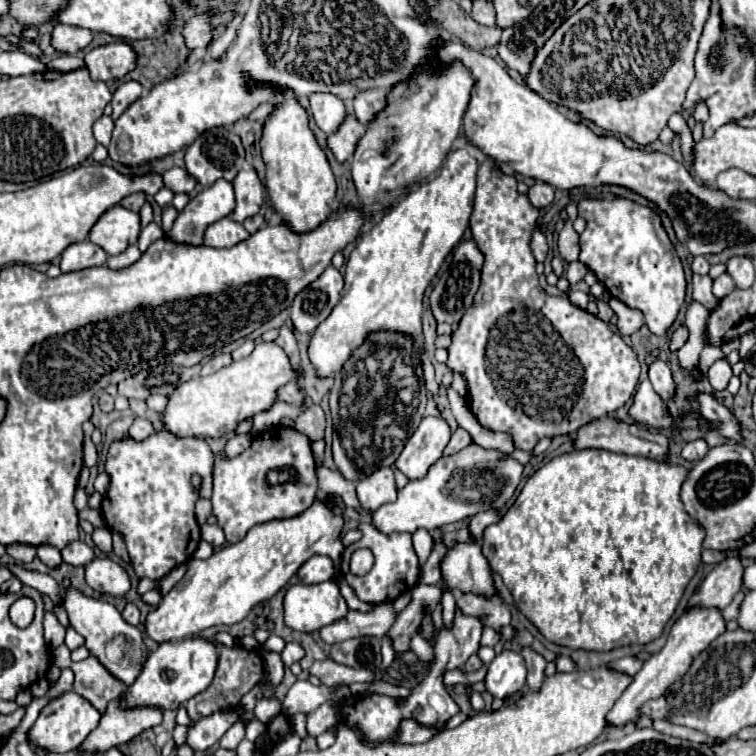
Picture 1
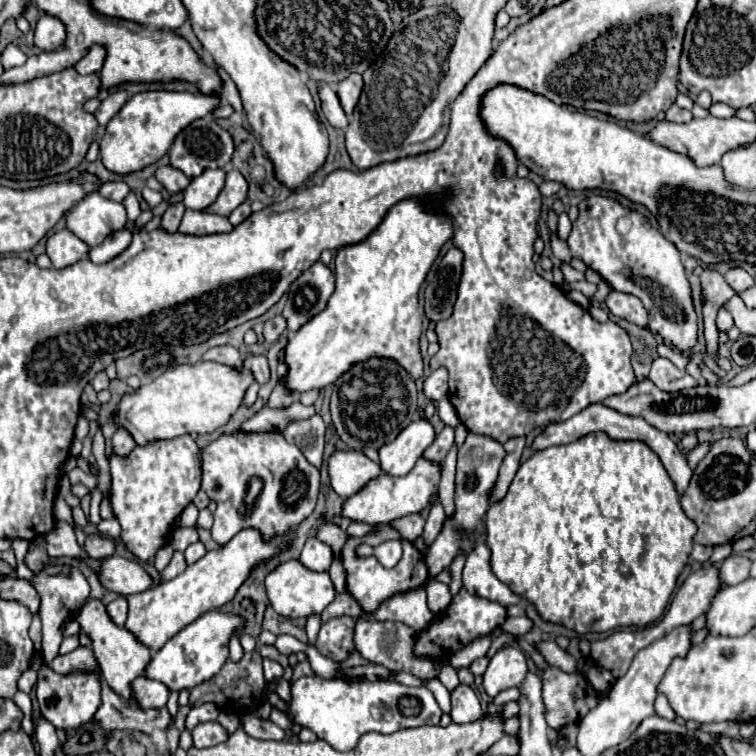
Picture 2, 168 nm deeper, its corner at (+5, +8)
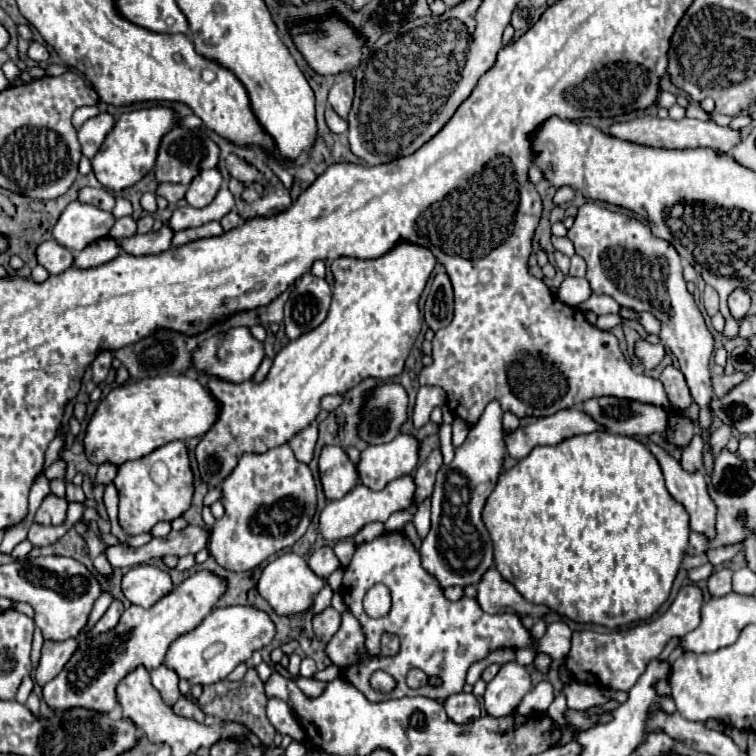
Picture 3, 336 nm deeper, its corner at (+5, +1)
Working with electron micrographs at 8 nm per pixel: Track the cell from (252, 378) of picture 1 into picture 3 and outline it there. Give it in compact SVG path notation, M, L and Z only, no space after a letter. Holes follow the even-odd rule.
M169 375L141 379L129 385L125 383L111 389L109 395L99 401L85 429L85 455L93 465L123 465L125 461L139 459L175 439L185 441L191 437L203 437L217 421L217 415L219 405L211 397L209 389L189 375Z

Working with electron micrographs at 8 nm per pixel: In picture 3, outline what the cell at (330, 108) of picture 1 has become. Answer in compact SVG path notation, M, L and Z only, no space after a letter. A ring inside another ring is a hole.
M331 107L325 109L325 119L327 119L327 125L333 133L347 133L347 121L341 119Z

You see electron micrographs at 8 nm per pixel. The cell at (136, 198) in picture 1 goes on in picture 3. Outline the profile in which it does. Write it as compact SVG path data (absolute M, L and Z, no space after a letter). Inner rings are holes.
M83 187L83 189L79 189L77 201L79 203L95 205L95 207L99 207L103 211L111 211L113 205L115 205L115 197L107 189L103 189L103 187L99 187L99 189L95 189L95 187Z

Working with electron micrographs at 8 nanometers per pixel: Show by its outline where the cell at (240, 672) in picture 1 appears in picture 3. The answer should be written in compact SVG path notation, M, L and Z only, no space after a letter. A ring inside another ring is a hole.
M247 669L245 677L241 681L237 681L237 683L231 683L231 681L225 679L225 681L207 685L203 689L203 695L197 699L197 703L201 705L205 715L225 719L225 721L239 721L247 729L251 729L263 743L273 743L275 727L269 723L269 719L265 715L267 697L265 697L265 691L263 691L263 681L257 677L255 669Z

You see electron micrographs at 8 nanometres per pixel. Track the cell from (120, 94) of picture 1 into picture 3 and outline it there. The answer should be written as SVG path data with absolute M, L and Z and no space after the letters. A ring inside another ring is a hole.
M99 113L97 117L89 119L83 123L83 127L79 129L79 143L81 143L81 153L89 159L93 159L93 155L99 151L103 139L107 137L107 133L113 129L115 119L109 113Z

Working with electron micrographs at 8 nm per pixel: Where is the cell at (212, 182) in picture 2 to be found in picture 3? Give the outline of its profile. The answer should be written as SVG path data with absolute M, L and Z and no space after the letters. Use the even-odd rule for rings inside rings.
M205 169L205 171L201 171L193 179L189 189L187 189L187 195L185 195L187 203L191 207L205 207L205 205L209 205L215 199L215 195L217 195L217 191L221 187L221 181L223 179L221 179L219 169Z

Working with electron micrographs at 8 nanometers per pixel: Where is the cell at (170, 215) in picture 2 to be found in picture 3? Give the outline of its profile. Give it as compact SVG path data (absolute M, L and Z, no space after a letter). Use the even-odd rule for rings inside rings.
M163 225L159 231L151 231L147 235L131 235L131 237L123 237L117 239L117 245L121 247L121 251L141 257L141 255L157 255L161 251L167 251L171 247L171 239L173 239L173 231Z

